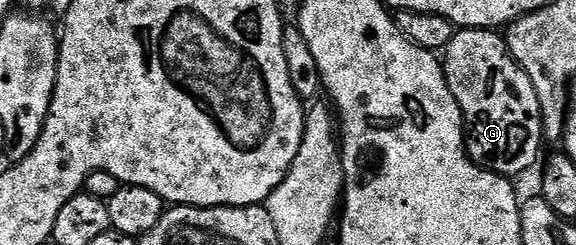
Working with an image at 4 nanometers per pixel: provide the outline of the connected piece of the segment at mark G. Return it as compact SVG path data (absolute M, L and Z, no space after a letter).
M483 28L454 31L451 42L443 50L443 67L447 86L451 94L455 94L465 119L465 151L474 164L510 178L527 171L536 162L543 145L541 107L531 78L527 78L525 71L513 60L504 39L496 31Z

